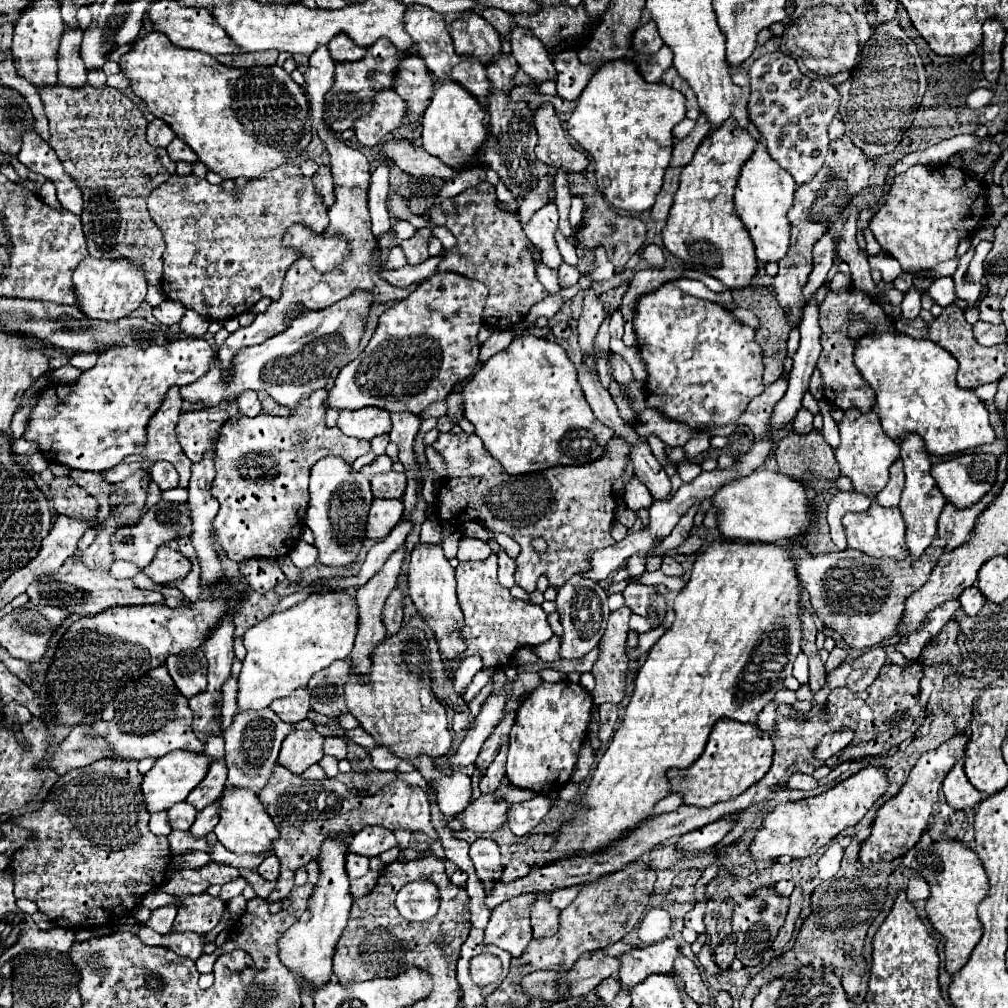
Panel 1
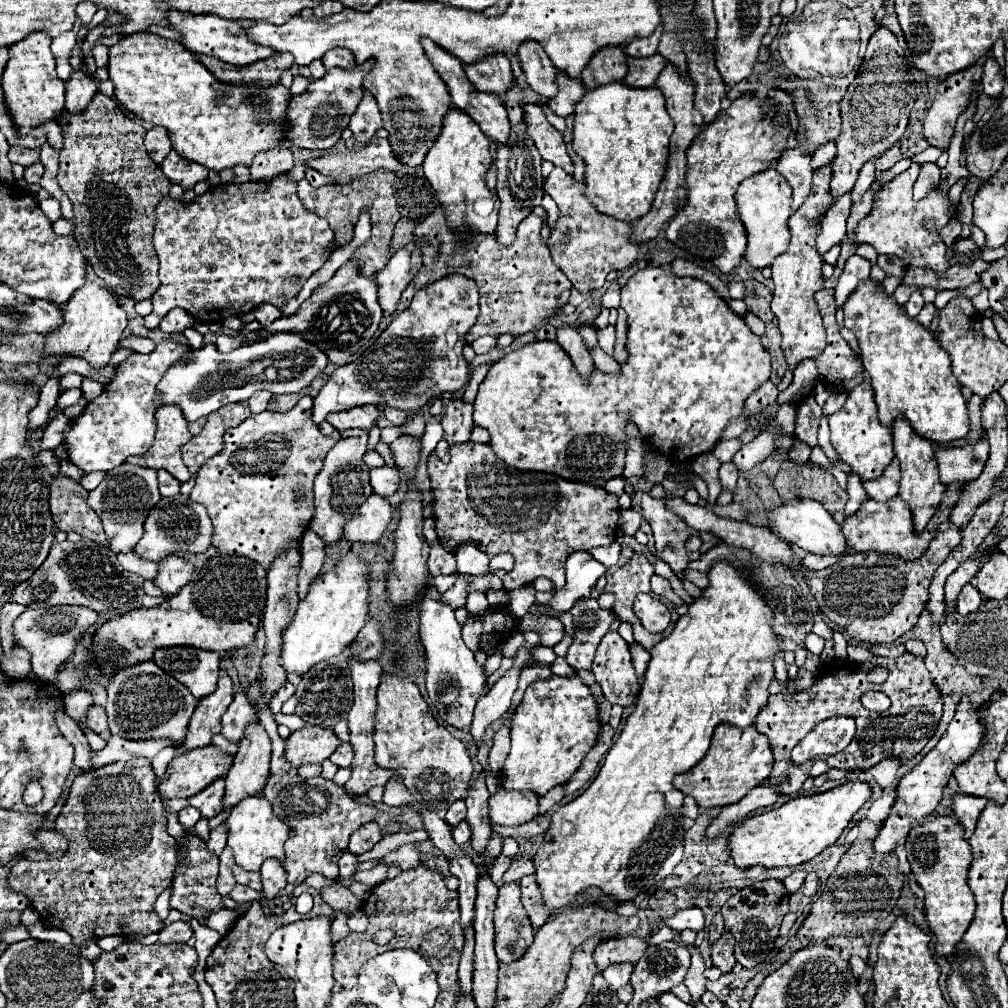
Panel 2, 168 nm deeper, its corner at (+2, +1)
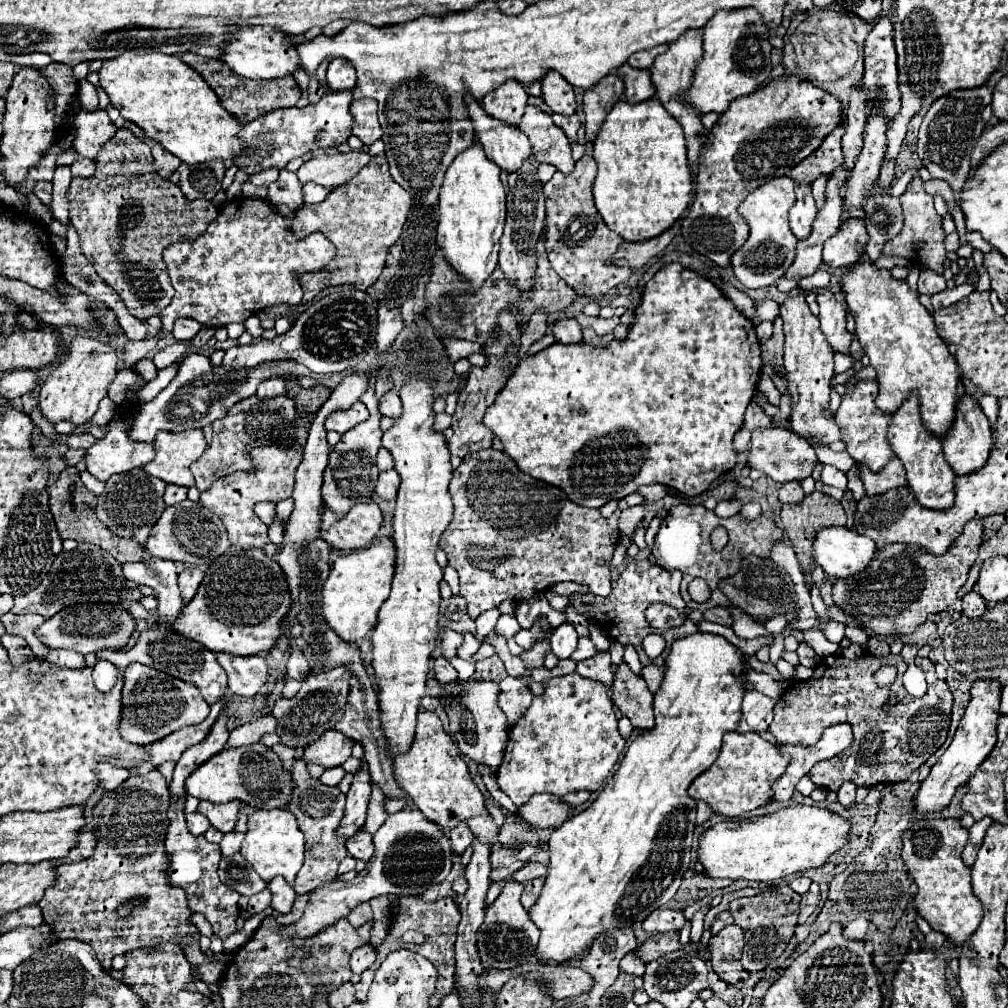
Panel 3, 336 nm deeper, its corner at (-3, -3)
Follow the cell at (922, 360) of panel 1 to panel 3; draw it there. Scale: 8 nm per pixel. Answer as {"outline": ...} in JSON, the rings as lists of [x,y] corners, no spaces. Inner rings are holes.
{"outline":[[[866,254],[844,274],[842,290],[846,292],[848,310],[856,318],[862,350],[878,374],[880,394],[876,406],[886,416],[892,416],[910,394],[918,394],[924,428],[944,438],[956,418],[960,368],[948,352],[946,342],[938,336],[934,318],[918,302],[918,292],[910,290],[904,280],[894,280],[888,270],[874,268]]]}

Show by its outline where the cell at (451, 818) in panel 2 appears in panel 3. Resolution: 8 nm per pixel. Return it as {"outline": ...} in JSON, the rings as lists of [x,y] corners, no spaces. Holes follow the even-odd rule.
{"outline":[[[460,822],[458,826],[450,828],[448,838],[450,838],[450,842],[452,842],[452,848],[454,848],[458,854],[462,854],[462,852],[472,844],[474,834],[472,834],[472,830],[470,830],[470,826],[468,826],[466,822]]]}

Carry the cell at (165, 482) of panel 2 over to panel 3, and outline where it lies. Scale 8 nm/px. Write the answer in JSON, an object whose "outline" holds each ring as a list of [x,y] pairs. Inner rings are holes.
{"outline":[[[168,484],[168,486],[166,486],[166,492],[164,492],[164,502],[166,502],[166,506],[174,506],[174,504],[186,500],[186,492],[188,492],[188,490],[182,488],[182,486]]]}

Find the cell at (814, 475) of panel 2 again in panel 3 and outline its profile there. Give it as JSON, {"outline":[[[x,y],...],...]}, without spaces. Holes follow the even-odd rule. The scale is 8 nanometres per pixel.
{"outline":[[[814,490],[812,494],[806,494],[800,504],[782,504],[780,520],[792,540],[802,570],[808,570],[814,564],[810,542],[816,528],[822,528],[826,524],[844,526],[846,514],[836,498]]]}

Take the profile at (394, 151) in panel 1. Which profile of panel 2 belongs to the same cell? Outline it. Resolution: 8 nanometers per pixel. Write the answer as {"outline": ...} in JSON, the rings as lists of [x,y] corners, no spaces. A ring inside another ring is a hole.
{"outline":[[[373,138],[359,150],[325,154],[319,158],[307,158],[303,162],[307,168],[333,178],[337,184],[349,184],[351,180],[375,172],[379,168],[401,172],[405,166],[393,156],[387,138]]]}

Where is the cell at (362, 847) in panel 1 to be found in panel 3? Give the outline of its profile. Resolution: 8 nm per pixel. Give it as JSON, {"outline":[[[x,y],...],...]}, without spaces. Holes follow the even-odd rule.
{"outline":[[[362,830],[358,834],[354,834],[350,840],[346,840],[346,848],[348,848],[348,854],[356,860],[364,860],[368,862],[374,854],[374,842],[372,842],[372,834]]]}

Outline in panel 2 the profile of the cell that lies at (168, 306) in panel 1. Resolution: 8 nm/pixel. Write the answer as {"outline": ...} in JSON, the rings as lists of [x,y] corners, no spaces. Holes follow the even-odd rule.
{"outline":[[[173,308],[173,312],[169,312],[169,316],[165,316],[159,324],[159,328],[167,334],[181,334],[185,328],[191,328],[195,324],[193,316],[189,316],[185,310],[181,308]]]}

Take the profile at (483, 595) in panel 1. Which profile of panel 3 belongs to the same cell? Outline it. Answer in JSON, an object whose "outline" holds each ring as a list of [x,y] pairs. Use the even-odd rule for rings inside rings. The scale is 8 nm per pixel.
{"outline":[[[564,622],[556,628],[556,632],[552,634],[552,652],[556,654],[556,658],[568,658],[578,644],[578,634],[574,630],[572,624]]]}

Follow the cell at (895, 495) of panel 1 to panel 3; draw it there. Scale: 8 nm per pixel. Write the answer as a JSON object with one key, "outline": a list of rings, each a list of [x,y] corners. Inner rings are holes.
{"outline":[[[898,458],[890,460],[880,472],[870,472],[870,468],[860,466],[860,478],[864,482],[864,490],[870,496],[884,494],[892,488],[906,486],[906,472],[902,468],[902,462]]]}

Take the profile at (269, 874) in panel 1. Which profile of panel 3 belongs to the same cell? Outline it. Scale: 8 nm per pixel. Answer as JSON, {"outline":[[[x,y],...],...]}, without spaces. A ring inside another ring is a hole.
{"outline":[[[276,876],[268,882],[268,890],[272,892],[272,908],[280,914],[288,914],[296,898],[294,888],[282,876]]]}

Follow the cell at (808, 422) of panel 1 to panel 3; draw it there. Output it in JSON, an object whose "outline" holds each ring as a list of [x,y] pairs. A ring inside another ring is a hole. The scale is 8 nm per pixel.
{"outline":[[[792,480],[792,482],[788,482],[788,484],[782,484],[778,498],[780,498],[780,502],[788,502],[788,504],[796,504],[796,502],[800,502],[800,500],[804,498],[804,492],[802,492],[800,482]]]}

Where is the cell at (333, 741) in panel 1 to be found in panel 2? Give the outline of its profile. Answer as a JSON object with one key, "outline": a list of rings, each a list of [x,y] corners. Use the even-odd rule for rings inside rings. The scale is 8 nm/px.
{"outline":[[[341,744],[335,752],[333,752],[333,756],[329,758],[333,764],[337,764],[339,768],[347,768],[349,764],[351,764],[351,760],[353,760],[353,748],[351,748],[351,744]]]}

